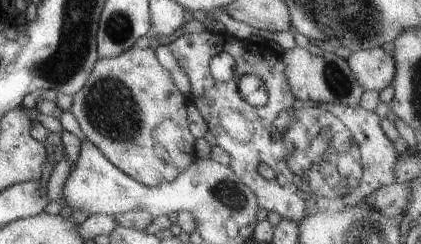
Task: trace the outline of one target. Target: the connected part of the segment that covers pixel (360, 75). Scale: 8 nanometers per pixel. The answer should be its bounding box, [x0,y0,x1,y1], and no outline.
[347,48,395,93]

